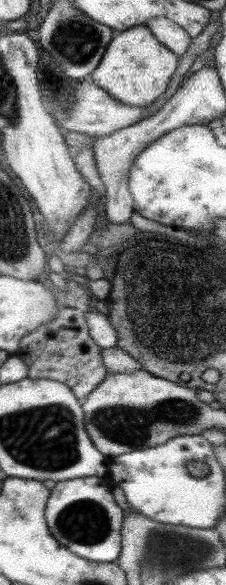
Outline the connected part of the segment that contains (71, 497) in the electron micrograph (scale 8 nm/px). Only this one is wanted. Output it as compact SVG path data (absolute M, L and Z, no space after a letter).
M102 477L71 478L55 483L44 508L47 529L53 539L79 558L98 563L113 563L121 550L120 531L123 511L111 495L110 485Z

